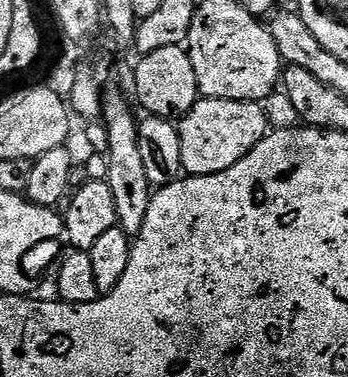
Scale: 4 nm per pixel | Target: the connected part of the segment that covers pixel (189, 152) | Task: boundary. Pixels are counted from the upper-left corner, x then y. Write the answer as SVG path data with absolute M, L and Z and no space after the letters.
M198 97L177 126L179 148L183 148L183 171L189 176L223 172L239 164L270 130L264 105L260 102Z

